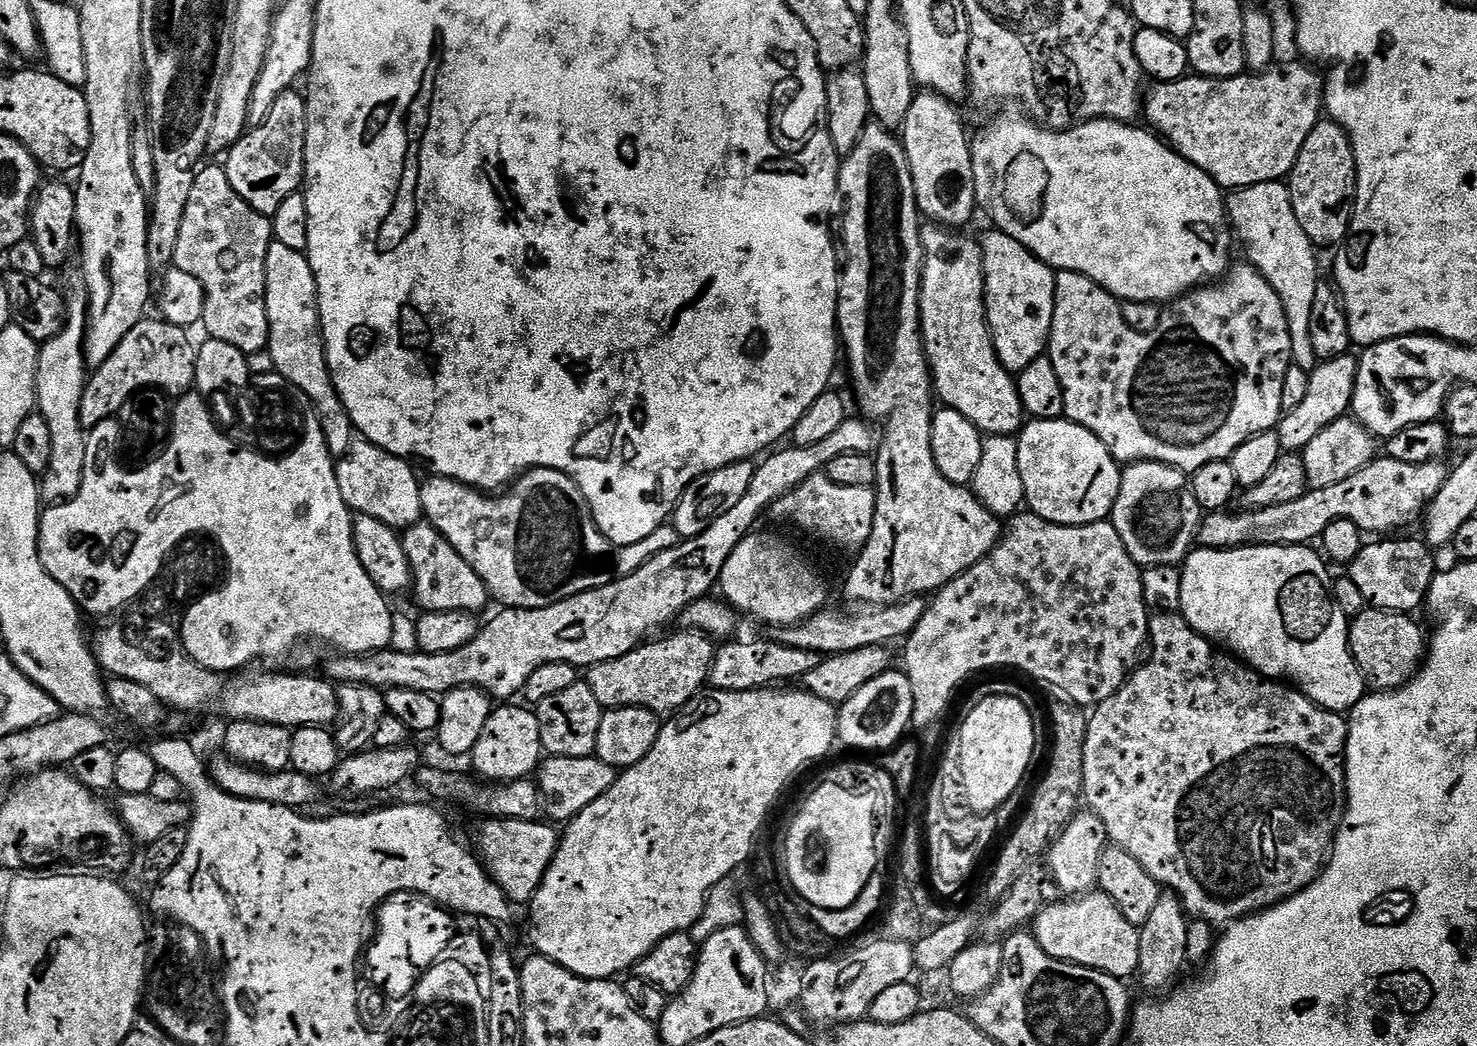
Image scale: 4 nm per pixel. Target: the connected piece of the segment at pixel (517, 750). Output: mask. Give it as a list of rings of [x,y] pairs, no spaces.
[[[500,706],[493,711],[490,723],[478,738],[478,746],[470,753],[476,767],[475,775],[488,782],[511,782],[531,777],[542,763],[542,749],[535,711],[524,708]]]

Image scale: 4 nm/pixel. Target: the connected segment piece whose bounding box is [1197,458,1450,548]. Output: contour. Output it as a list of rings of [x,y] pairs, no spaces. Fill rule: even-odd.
[[[1387,458],[1371,460],[1362,470],[1334,482],[1334,486],[1305,491],[1294,502],[1282,506],[1245,509],[1230,515],[1229,511],[1207,513],[1200,523],[1197,541],[1206,548],[1242,548],[1258,544],[1311,545],[1335,520],[1349,520],[1365,534],[1392,534],[1395,528],[1404,528],[1416,515],[1423,513],[1446,482],[1449,465],[1440,460],[1425,464],[1398,462]]]

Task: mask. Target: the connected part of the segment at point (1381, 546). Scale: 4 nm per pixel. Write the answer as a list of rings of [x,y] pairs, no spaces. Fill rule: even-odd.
[[[1380,538],[1377,544],[1365,543],[1363,550],[1354,558],[1354,562],[1347,565],[1347,575],[1352,577],[1354,586],[1362,590],[1362,598],[1365,605],[1380,608],[1383,612],[1403,612],[1405,614],[1415,613],[1415,608],[1425,607],[1428,591],[1432,580],[1438,571],[1438,565],[1434,557],[1433,549],[1429,548],[1423,539],[1417,540],[1392,540],[1396,538]]]

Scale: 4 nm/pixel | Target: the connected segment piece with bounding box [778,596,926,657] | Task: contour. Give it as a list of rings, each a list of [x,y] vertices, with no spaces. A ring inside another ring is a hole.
[[[912,596],[897,604],[886,604],[864,610],[861,616],[847,616],[844,612],[835,612],[832,606],[813,614],[809,620],[801,624],[789,624],[781,627],[778,633],[780,643],[794,646],[798,650],[810,650],[820,653],[821,657],[836,656],[840,652],[862,650],[866,646],[879,644],[891,645],[891,640],[903,641],[922,622],[922,614],[926,607],[924,596]]]

